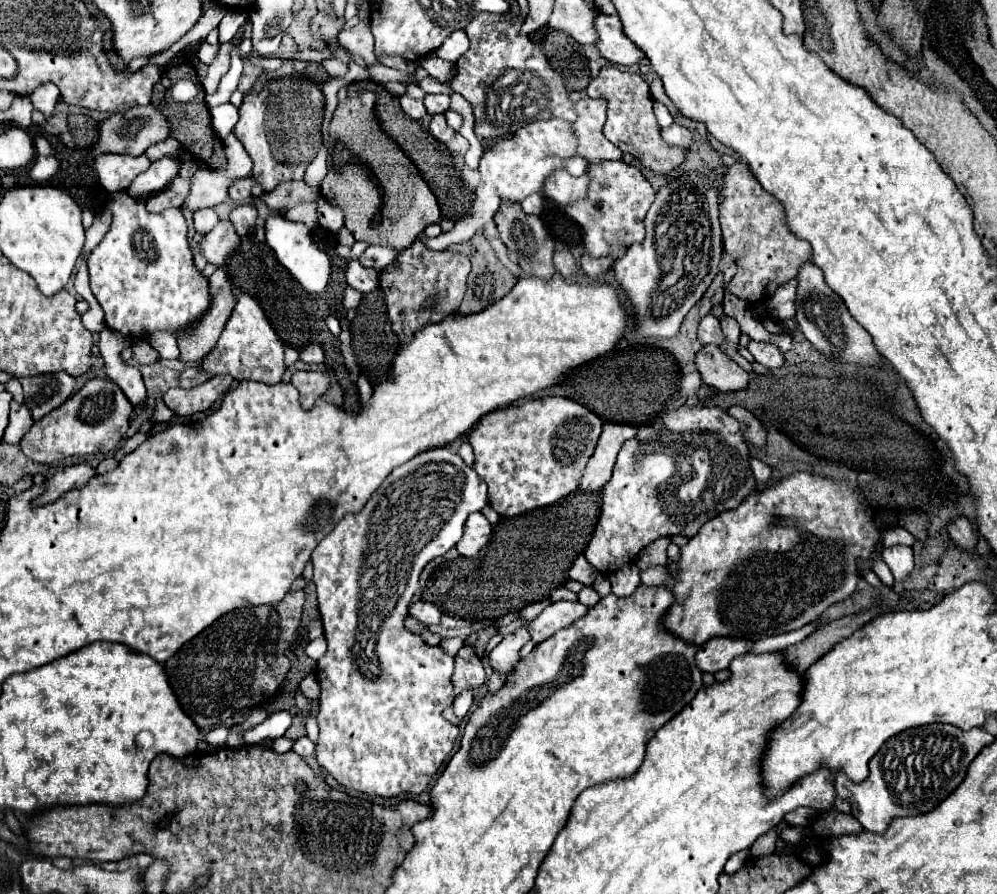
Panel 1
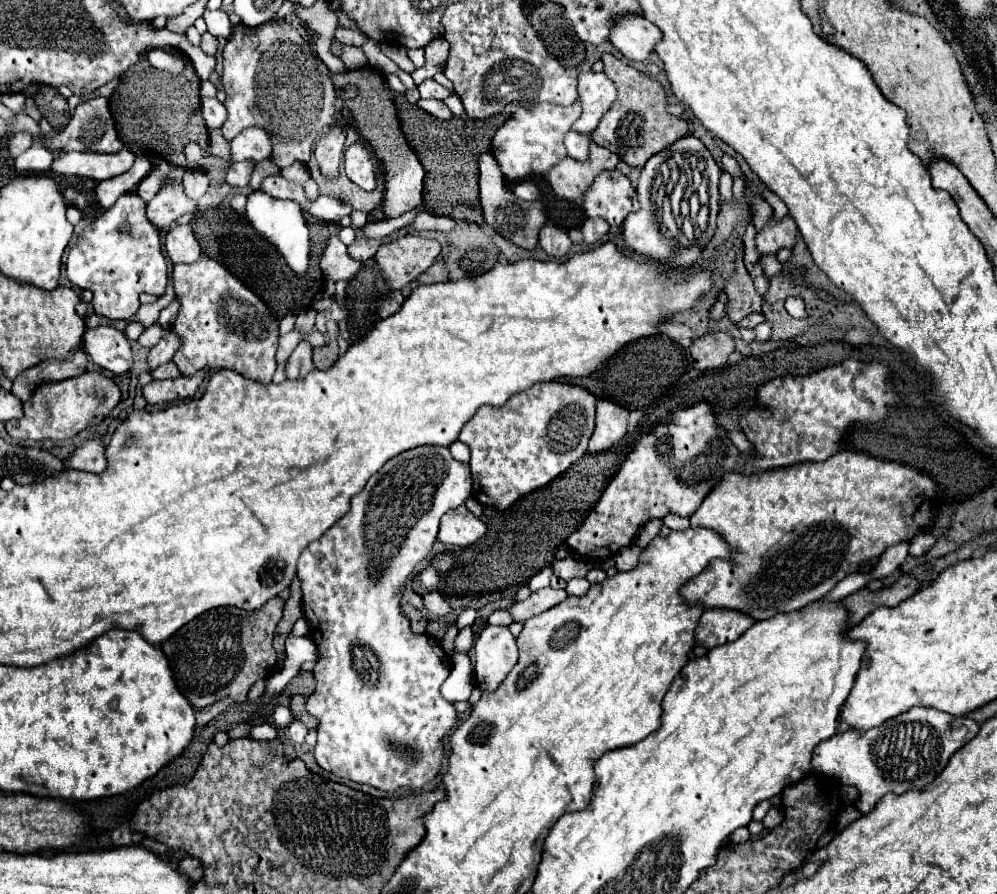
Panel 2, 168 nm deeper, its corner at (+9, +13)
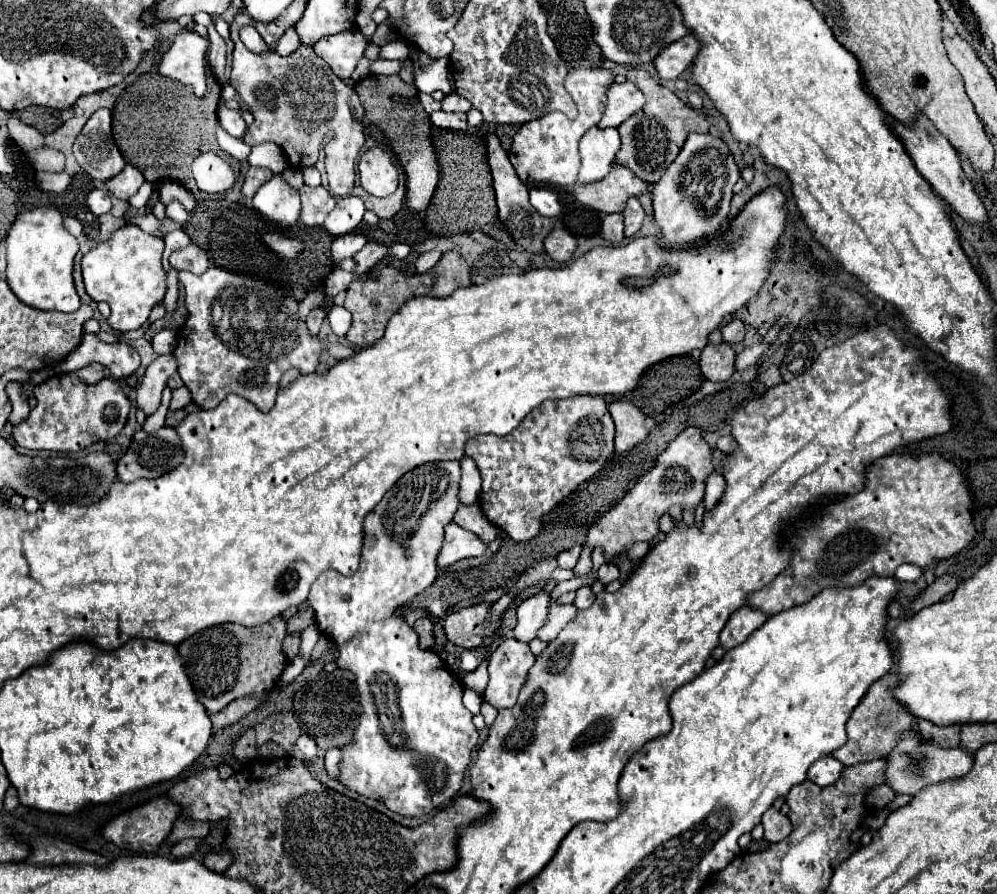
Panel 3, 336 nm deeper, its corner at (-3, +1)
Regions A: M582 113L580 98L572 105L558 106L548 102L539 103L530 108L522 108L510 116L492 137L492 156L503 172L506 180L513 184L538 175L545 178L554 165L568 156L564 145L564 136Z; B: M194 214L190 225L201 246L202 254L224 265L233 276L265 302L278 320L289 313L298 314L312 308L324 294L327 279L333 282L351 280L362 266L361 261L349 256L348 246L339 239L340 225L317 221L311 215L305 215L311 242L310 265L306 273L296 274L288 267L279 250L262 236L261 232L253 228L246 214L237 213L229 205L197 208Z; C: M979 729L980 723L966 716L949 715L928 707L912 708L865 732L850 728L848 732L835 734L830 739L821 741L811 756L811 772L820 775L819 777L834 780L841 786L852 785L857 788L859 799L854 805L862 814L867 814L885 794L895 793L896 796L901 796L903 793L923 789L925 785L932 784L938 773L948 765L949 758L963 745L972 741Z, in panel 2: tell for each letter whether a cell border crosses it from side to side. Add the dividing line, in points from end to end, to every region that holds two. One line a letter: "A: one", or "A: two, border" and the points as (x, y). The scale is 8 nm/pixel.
A: one
B: two, border (337, 234), (333, 234), (325, 241), (319, 257), (319, 268), (327, 278)
C: one

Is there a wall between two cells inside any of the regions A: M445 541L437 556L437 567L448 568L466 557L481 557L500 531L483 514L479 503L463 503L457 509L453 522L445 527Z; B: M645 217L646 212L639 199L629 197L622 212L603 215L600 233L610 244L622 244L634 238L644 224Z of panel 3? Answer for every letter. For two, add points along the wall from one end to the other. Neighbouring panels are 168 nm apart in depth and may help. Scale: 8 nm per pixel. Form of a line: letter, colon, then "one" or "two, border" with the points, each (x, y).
A: two, border (453, 522), (474, 532), (487, 544)
B: two, border (620, 213), (623, 227), (625, 240)

